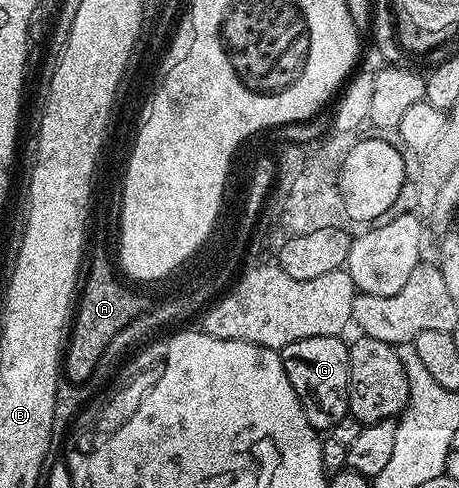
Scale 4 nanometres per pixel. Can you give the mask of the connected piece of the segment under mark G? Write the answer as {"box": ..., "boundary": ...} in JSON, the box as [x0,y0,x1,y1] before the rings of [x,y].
{"box":[278,336,349,431],"boundary":[[[342,336],[297,339],[297,343],[289,343],[284,349],[278,350],[285,375],[289,375],[289,383],[293,383],[293,391],[297,391],[305,415],[316,431],[334,430],[335,425],[349,415],[349,345],[343,340]]]}

